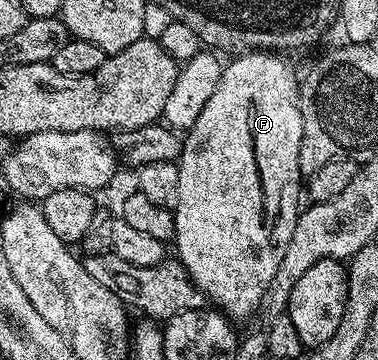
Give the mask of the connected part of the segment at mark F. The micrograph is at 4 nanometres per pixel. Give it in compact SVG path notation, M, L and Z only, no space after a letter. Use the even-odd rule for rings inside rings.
M246 51L234 56L233 61L221 70L219 87L215 87L211 99L207 99L199 119L184 134L181 143L181 156L176 163L179 167L179 203L173 214L175 219L176 256L182 267L191 275L191 279L205 292L206 298L220 312L230 318L249 317L258 312L263 295L267 295L267 287L271 287L271 279L275 279L275 271L279 271L279 263L283 263L283 255L287 252L287 243L291 243L291 231L295 231L295 223L299 216L297 200L303 197L303 174L299 167L299 147L303 139L303 115L301 114L301 94L299 92L299 77L293 74L293 69L284 61L284 56L273 51Z

